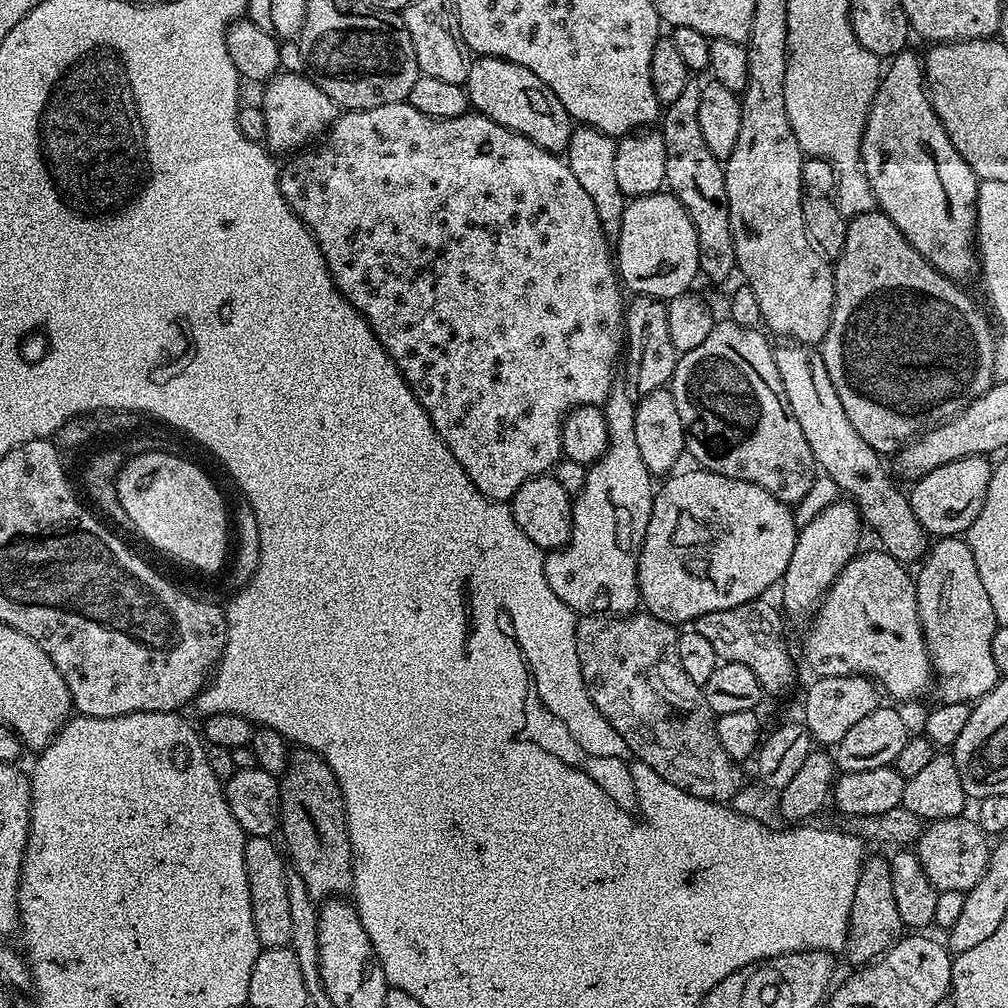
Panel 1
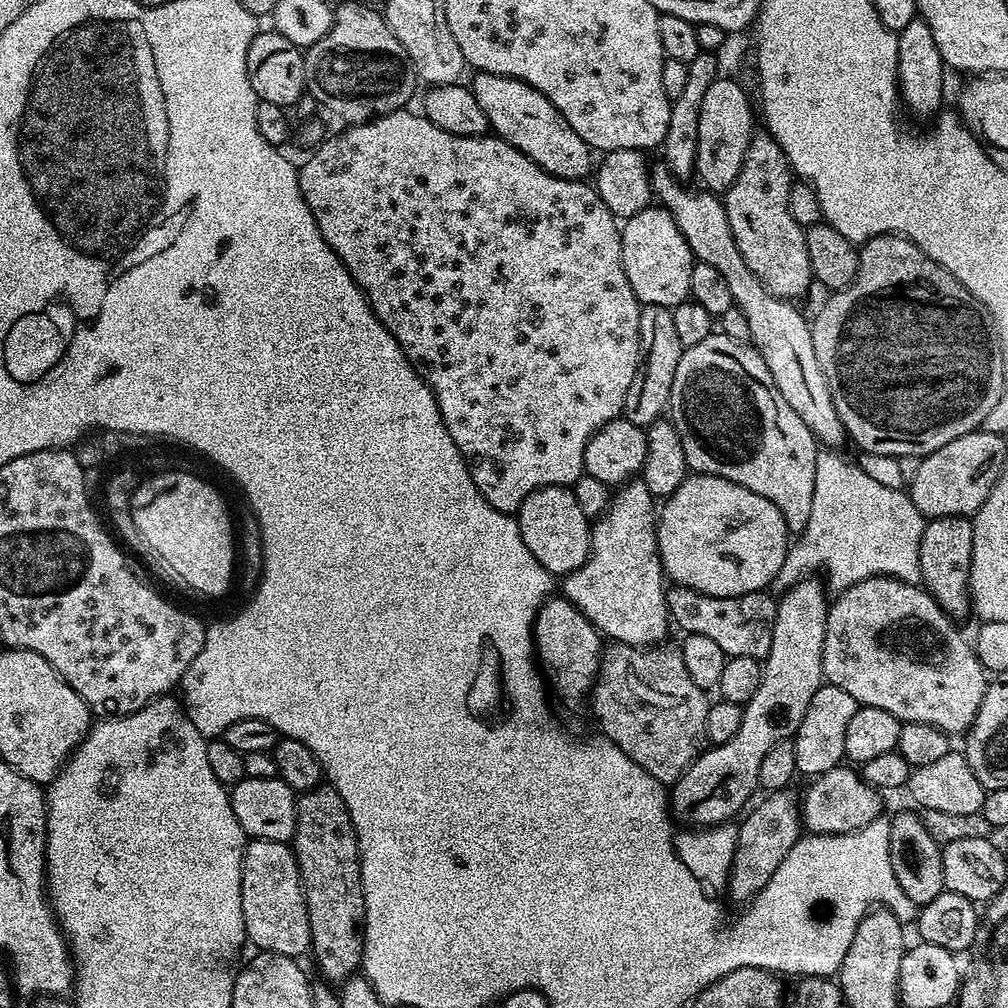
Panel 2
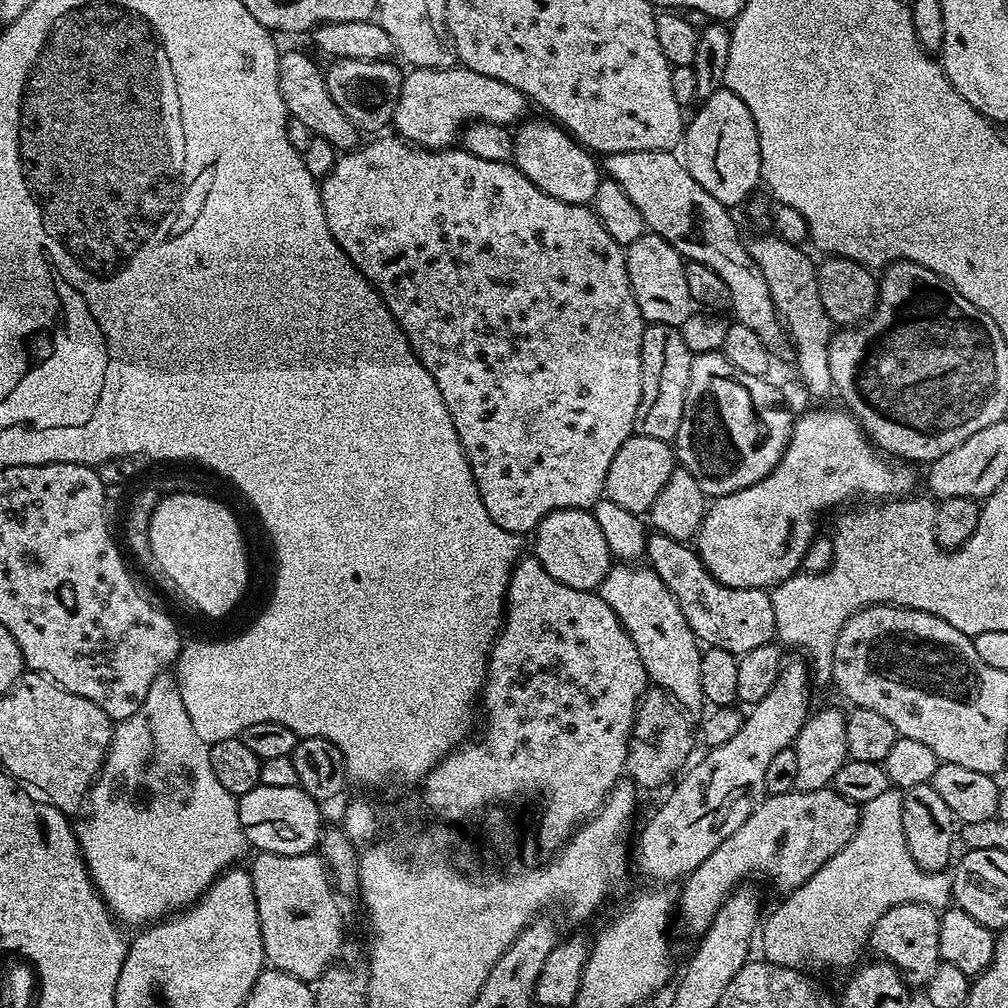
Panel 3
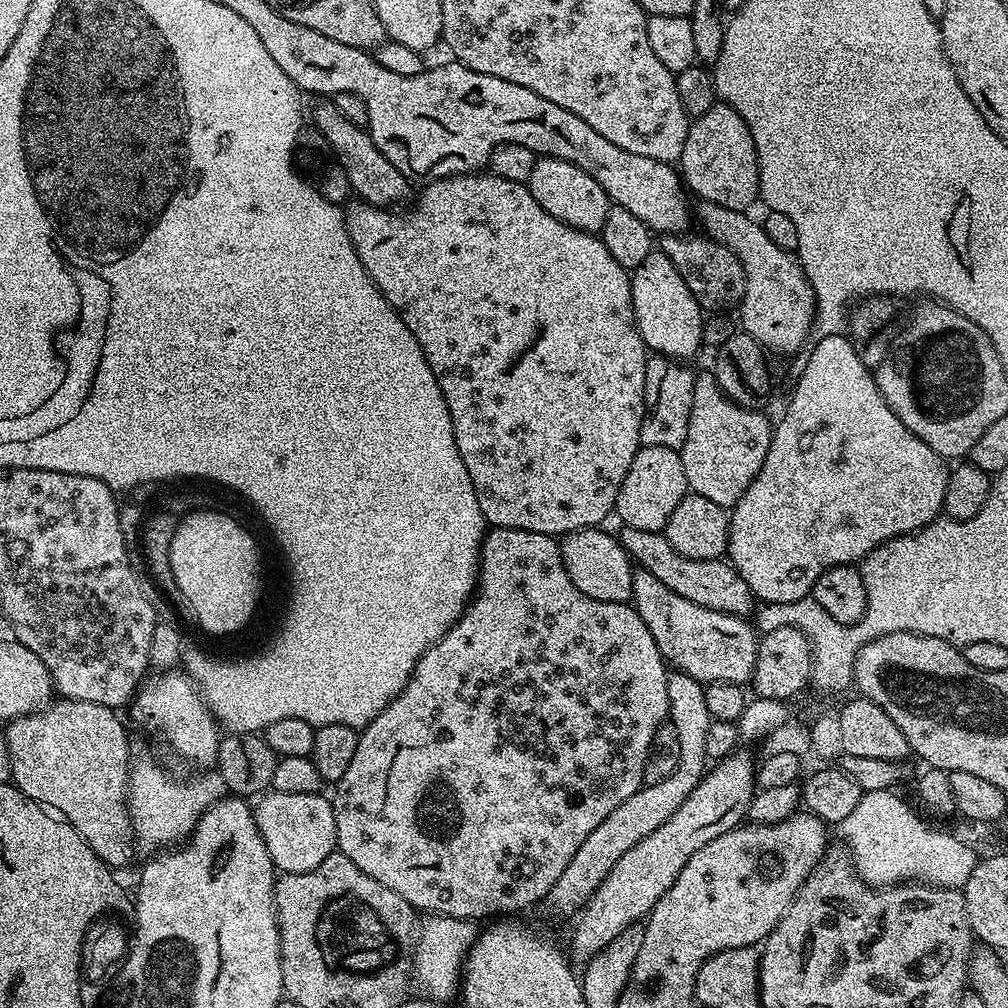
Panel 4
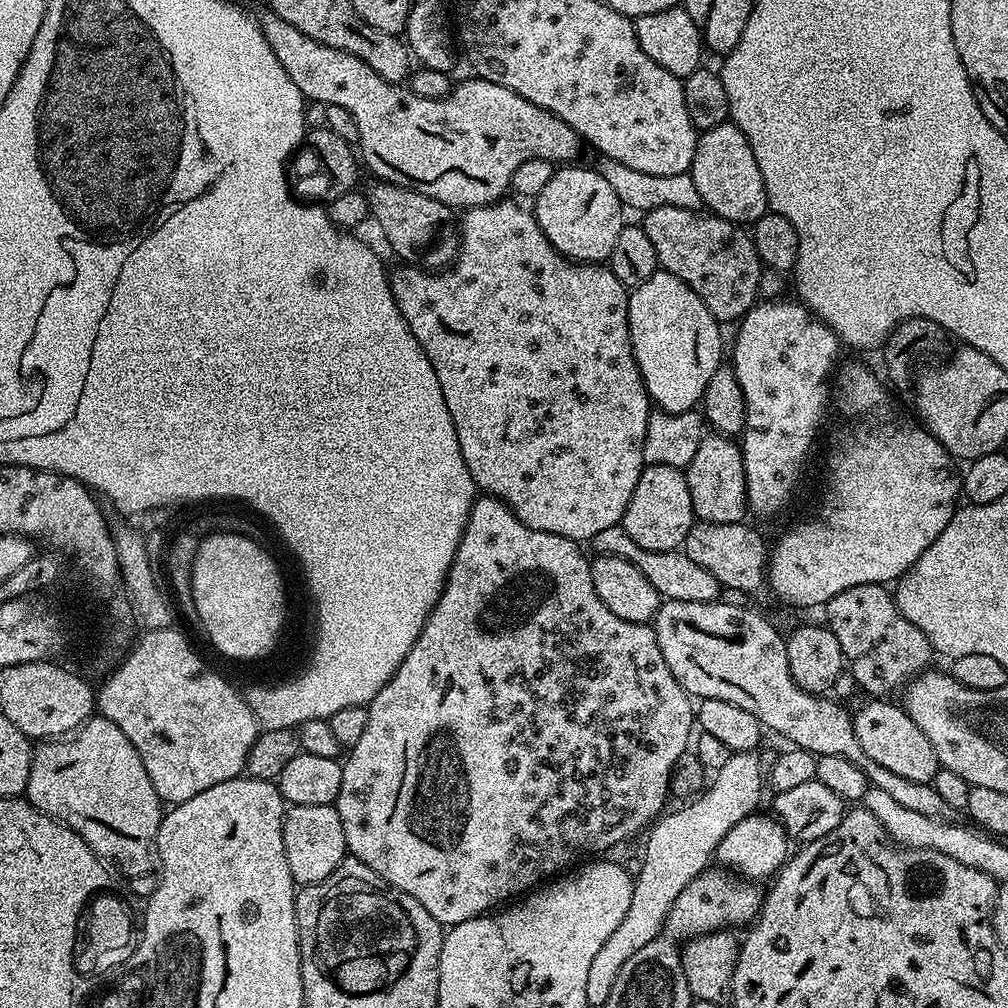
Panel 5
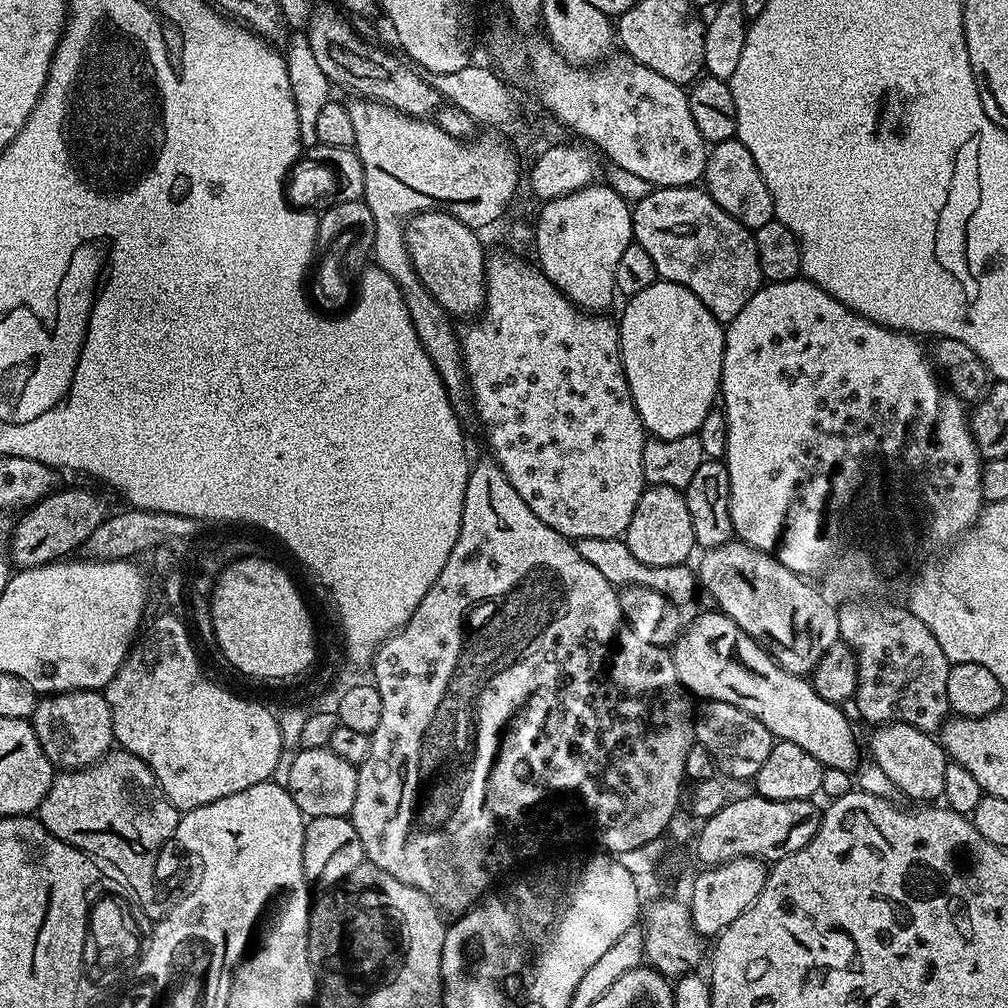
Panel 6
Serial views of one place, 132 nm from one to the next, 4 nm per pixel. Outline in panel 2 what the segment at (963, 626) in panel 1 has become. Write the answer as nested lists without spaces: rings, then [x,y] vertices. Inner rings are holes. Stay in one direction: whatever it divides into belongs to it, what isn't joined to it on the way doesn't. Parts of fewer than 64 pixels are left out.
[[[947,516],[928,520],[925,525],[924,533],[921,536],[919,533],[916,548],[919,579],[941,610],[952,617],[953,621],[960,622],[964,615],[969,615],[972,606],[972,593],[968,586],[974,542],[972,521],[966,516]]]

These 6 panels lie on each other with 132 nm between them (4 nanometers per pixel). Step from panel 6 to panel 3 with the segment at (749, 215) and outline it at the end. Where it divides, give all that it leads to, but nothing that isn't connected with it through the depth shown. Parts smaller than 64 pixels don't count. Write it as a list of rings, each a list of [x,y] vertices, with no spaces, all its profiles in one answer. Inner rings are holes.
[[[722,86],[703,100],[696,110],[687,121],[682,141],[682,159],[694,182],[726,206],[740,204],[744,199],[747,201],[756,184],[758,188],[761,178],[758,130],[754,118],[750,118],[750,110],[746,110],[746,102]]]

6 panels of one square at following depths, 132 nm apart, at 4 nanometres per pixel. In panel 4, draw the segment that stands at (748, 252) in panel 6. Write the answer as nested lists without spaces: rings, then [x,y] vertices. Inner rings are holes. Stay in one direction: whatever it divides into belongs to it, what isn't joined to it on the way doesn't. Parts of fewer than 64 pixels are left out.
[[[664,234],[659,237],[658,248],[663,252],[666,258],[670,258],[670,262],[674,262],[674,270],[678,270],[678,274],[682,274],[682,282],[686,282],[686,286],[690,286],[690,294],[694,294],[694,298],[700,303],[701,309],[708,314],[724,314],[729,310],[735,309],[739,305],[740,300],[744,297],[744,271],[742,270],[742,262],[738,262],[738,258],[731,250],[718,240],[709,239],[704,234],[692,236],[693,234]]]

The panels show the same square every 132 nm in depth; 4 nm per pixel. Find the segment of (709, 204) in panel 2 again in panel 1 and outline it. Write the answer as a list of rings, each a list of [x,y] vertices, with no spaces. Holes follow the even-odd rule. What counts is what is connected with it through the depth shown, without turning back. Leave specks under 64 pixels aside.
[[[781,344],[784,345],[774,351],[774,362],[778,366],[790,410],[794,418],[798,418],[798,426],[802,426],[802,434],[806,434],[806,442],[810,442],[817,469],[830,477],[845,497],[854,501],[863,523],[867,527],[869,524],[873,534],[880,539],[879,547],[883,551],[905,566],[923,561],[930,547],[929,533],[918,522],[907,495],[903,491],[900,493],[895,482],[888,477],[880,461],[883,460],[881,453],[862,442],[862,434],[850,426],[850,418],[846,418],[846,410],[842,410],[842,402],[838,402],[838,394],[830,382],[830,374],[826,374],[819,351],[806,344]]]

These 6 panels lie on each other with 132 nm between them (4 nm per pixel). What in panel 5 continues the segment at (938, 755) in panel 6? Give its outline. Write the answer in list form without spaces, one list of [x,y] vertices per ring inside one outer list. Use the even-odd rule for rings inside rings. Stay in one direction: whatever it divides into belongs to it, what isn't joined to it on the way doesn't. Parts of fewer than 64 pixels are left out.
[[[872,698],[868,700],[869,704],[855,709],[852,725],[854,734],[858,734],[858,746],[862,746],[866,758],[874,758],[878,766],[894,770],[894,774],[902,774],[902,778],[933,783],[941,767],[934,754],[934,746],[930,746],[930,738],[918,730],[914,718],[910,718],[910,714],[899,703],[891,704],[890,701],[888,698]]]

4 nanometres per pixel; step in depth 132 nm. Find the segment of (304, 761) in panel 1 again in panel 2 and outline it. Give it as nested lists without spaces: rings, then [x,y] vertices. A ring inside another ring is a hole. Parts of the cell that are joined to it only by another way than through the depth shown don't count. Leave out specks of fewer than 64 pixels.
[[[321,782],[314,790],[299,793],[296,801],[296,833],[292,835],[290,847],[296,854],[300,881],[304,883],[304,897],[310,918],[312,946],[310,956],[316,959],[325,981],[332,986],[343,985],[344,981],[361,971],[364,959],[364,919],[366,898],[362,890],[360,873],[360,843],[352,825],[346,802],[338,790],[327,782]]]

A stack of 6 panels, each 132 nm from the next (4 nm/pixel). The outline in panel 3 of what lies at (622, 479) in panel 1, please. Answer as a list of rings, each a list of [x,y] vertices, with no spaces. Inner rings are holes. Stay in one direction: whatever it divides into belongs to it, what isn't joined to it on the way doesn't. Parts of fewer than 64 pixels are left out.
[[[613,563],[606,578],[602,578],[598,594],[606,606],[614,610],[626,634],[630,634],[649,681],[664,689],[681,708],[703,709],[706,701],[702,694],[701,645],[690,630],[676,595],[662,582],[662,578],[658,578],[655,570],[639,563]]]

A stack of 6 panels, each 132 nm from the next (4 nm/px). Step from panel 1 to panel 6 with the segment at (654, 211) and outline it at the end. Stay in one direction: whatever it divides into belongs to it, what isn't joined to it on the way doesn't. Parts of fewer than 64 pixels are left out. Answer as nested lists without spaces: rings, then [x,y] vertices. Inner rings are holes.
[[[657,278],[642,294],[627,297],[624,313],[618,316],[620,326],[620,357],[634,398],[634,406],[644,423],[644,431],[649,437],[658,440],[695,436],[699,433],[704,419],[714,411],[720,390],[722,358],[724,357],[724,329],[682,286],[669,280]]]

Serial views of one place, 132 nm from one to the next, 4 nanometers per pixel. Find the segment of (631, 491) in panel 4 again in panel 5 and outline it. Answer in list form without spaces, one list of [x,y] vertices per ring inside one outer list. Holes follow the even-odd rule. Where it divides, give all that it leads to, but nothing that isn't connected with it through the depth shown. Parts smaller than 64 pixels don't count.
[[[647,465],[640,471],[638,486],[630,494],[630,502],[624,511],[622,526],[642,550],[675,552],[683,545],[686,534],[694,523],[692,499],[688,477],[674,466]]]

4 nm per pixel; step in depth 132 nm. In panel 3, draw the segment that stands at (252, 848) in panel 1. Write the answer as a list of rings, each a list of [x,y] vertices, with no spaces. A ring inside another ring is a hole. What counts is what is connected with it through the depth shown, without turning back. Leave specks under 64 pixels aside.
[[[315,851],[307,852],[306,854],[270,854],[269,852],[256,852],[253,855],[252,865],[250,871],[252,873],[252,881],[254,882],[254,902],[258,902],[258,922],[262,930],[262,946],[264,947],[264,959],[271,967],[282,970],[286,974],[294,974],[294,978],[299,980],[306,980],[314,982],[325,972],[326,969],[331,968],[336,956],[340,952],[340,943],[344,940],[344,916],[340,913],[340,904],[338,893],[332,883],[330,869],[328,863],[317,854]]]

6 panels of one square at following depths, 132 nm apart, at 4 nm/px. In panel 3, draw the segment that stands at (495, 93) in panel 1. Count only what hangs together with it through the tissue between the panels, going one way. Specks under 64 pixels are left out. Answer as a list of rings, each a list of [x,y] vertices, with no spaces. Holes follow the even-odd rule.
[[[548,118],[543,119],[525,119],[515,129],[516,145],[512,160],[516,168],[522,170],[522,174],[526,174],[526,178],[538,186],[538,190],[550,194],[550,198],[571,204],[591,205],[602,179],[602,168],[597,157],[559,124]]]

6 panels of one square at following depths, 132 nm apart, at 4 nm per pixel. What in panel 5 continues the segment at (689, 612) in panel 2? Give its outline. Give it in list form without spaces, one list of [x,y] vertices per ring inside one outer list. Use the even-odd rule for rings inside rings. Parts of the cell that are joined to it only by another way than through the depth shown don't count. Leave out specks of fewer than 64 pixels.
[[[620,524],[609,526],[607,530],[594,534],[594,538],[590,541],[590,548],[593,548],[593,553],[601,556],[622,558],[626,562],[638,566],[638,570],[642,570],[642,574],[646,574],[650,586],[654,586],[654,590],[658,590],[664,600],[710,604],[719,597],[716,595],[722,592],[722,585],[714,578],[714,574],[710,574],[710,570],[698,566],[698,562],[694,562],[694,558],[690,558],[682,550],[675,552],[642,550],[642,546],[638,546],[638,542],[634,542],[634,538],[630,538],[630,534],[626,534],[626,530]]]

